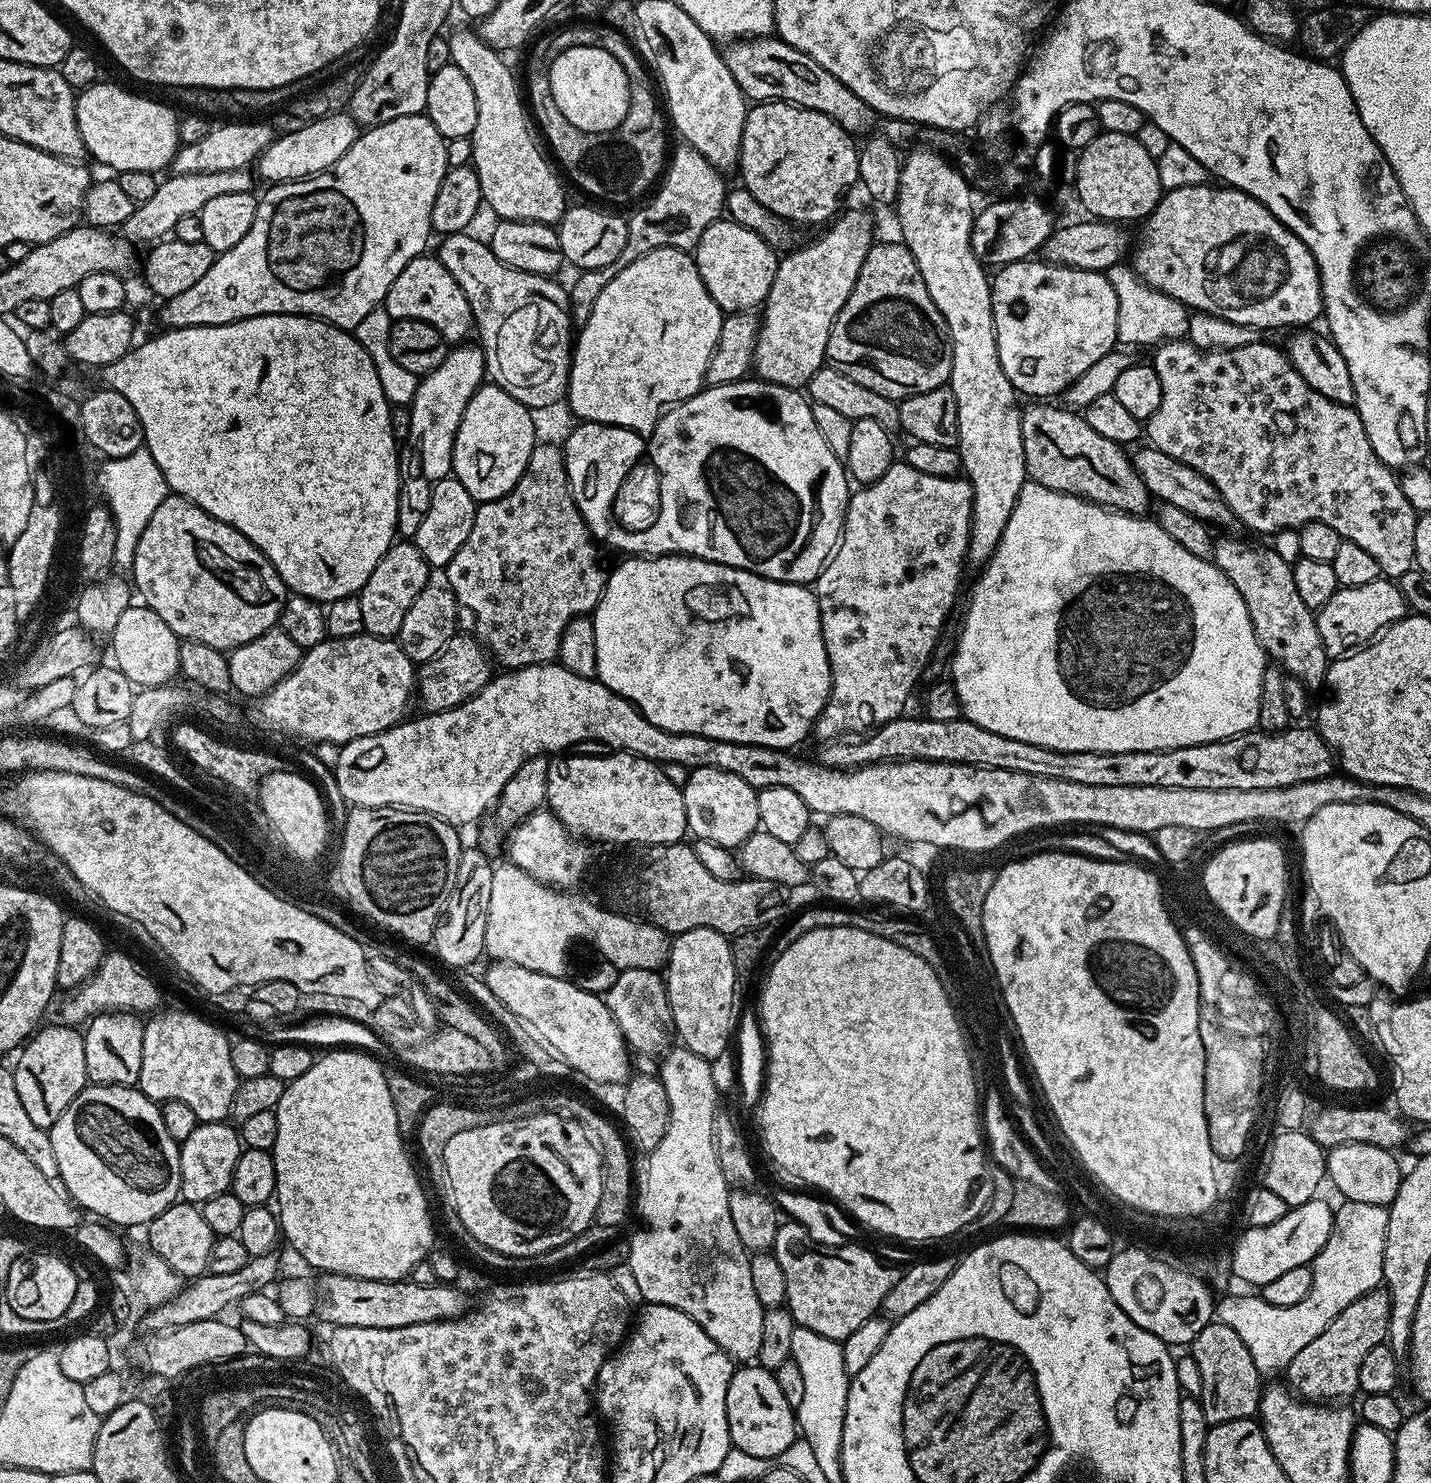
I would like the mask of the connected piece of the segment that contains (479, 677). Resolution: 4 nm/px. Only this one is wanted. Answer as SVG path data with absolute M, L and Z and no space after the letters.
M457 634L450 638L444 651L434 658L423 661L416 670L415 699L425 713L445 712L474 694L478 694L494 675L493 661L483 644L471 634Z

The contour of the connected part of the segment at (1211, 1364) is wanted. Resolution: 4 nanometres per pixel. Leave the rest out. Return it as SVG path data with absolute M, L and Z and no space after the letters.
M1213 1322L1198 1333L1191 1342L1192 1360L1200 1375L1198 1399L1206 1422L1211 1426L1235 1420L1250 1420L1259 1413L1262 1395L1262 1373L1254 1366L1250 1350L1230 1326Z

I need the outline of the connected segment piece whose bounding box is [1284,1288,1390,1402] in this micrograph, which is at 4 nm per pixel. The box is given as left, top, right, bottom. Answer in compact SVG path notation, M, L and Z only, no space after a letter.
M1385 1289L1367 1292L1346 1306L1322 1334L1298 1350L1285 1369L1289 1387L1310 1402L1336 1402L1359 1391L1359 1367L1369 1351L1385 1343L1389 1330L1390 1300Z

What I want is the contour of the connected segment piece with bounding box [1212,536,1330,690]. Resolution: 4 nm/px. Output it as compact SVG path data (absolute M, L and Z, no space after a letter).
M1224 536L1212 545L1212 557L1220 571L1230 578L1234 590L1242 594L1254 634L1263 646L1265 653L1272 656L1277 665L1283 668L1289 677L1296 677L1314 690L1325 683L1330 658L1318 638L1316 612L1302 602L1294 586L1292 564L1284 561L1272 548L1259 548L1248 540L1235 540Z

